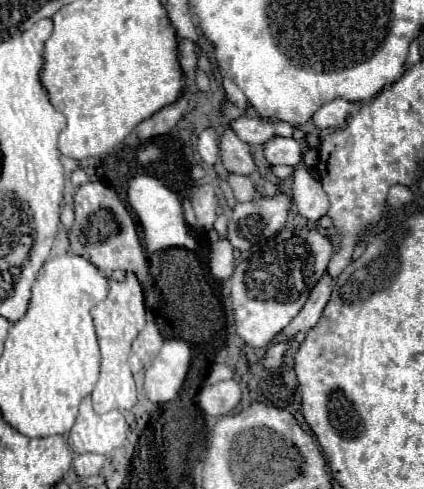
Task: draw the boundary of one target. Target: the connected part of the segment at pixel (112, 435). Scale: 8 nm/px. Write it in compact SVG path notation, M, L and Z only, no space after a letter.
M87 397L81 403L79 417L69 431L67 443L73 453L101 453L107 455L115 447L125 443L127 423L119 411L109 413L95 413L91 399Z

